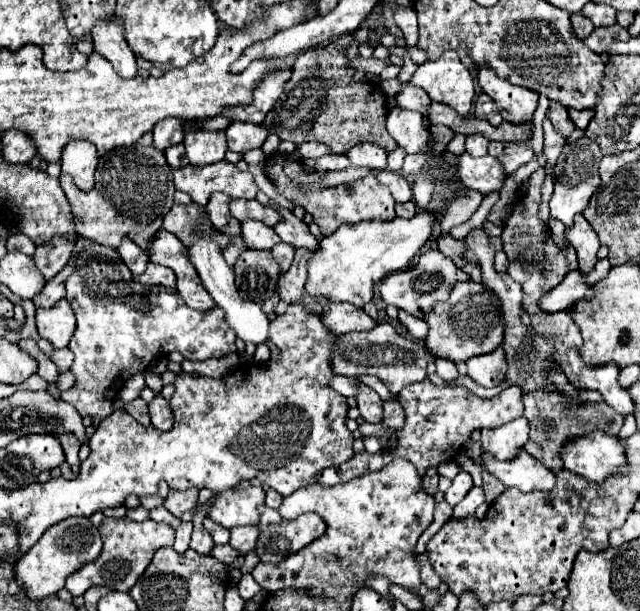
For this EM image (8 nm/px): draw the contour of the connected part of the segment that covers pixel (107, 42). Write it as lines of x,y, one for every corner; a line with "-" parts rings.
111,20
111,22
99,22
99,26
93,28
93,44
95,44
95,52
99,52
103,58
107,58
115,72
121,78
133,78
137,76
137,58
131,52
131,48
127,48
127,42
123,40
123,28
119,28
119,20

